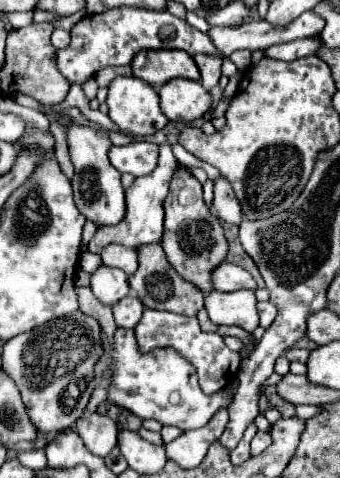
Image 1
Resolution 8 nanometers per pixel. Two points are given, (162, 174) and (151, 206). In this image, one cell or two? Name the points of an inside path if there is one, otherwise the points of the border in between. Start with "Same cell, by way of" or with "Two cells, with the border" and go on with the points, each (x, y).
Same cell, by way of (157, 191)

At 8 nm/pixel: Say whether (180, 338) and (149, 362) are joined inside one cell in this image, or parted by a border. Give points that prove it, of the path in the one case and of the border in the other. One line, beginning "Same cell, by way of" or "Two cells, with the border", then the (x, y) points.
Two cells, with the border (136, 338), (142, 352), (148, 353), (156, 348), (171, 348), (174, 349), (174, 352), (180, 353), (190, 363), (190, 366)

